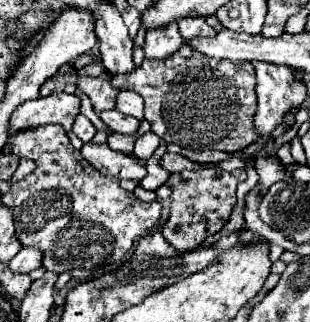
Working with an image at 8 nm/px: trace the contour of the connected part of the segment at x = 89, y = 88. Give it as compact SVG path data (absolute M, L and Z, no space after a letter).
M104 72L98 78L78 78L78 88L92 100L94 112L100 114L100 110L114 108L114 100L118 90L108 82L108 72Z

